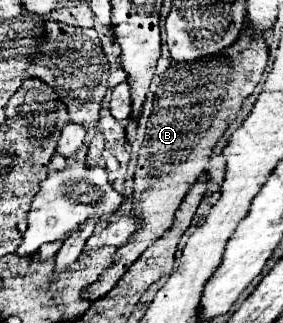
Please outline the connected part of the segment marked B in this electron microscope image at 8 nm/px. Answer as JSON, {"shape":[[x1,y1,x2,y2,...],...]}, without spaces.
{"shape":[[248,24,238,42,224,54,218,54,216,60,198,60,198,64,170,64,168,56,160,56,144,104,144,114,148,114,146,136,138,150,134,174,132,216,136,218,136,230,130,240,116,250,112,266,102,272,102,276,90,288,82,290,84,300,94,302,104,298,134,264,134,260,170,228,178,204,192,188,194,180,202,174,212,148,222,138,224,130,236,122,242,102,260,82,266,60,266,42,260,36,250,38]]}

